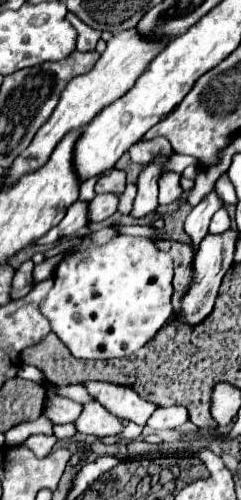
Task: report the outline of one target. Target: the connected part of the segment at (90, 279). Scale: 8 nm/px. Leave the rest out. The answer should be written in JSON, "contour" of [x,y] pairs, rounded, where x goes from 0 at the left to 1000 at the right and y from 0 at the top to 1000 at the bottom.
{"contour":[[[502,468],[436,492],[386,492],[353,504],[286,508],[228,544],[228,572],[170,608],[178,628],[212,644],[212,660],[295,700],[311,716],[344,720],[444,720],[510,716],[602,692],[643,664],[718,628],[718,524],[693,504],[668,504],[635,480]]]}

